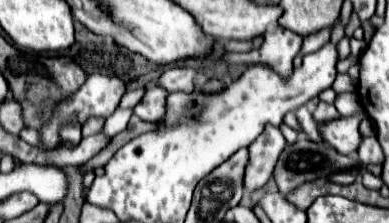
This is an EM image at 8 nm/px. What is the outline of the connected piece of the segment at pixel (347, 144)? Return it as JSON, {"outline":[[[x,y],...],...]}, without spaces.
{"outline":[[[365,112],[351,116],[351,118],[339,118],[327,124],[319,124],[323,140],[329,142],[337,152],[341,154],[355,154],[361,146],[361,134],[359,134],[359,122],[365,118]]]}

